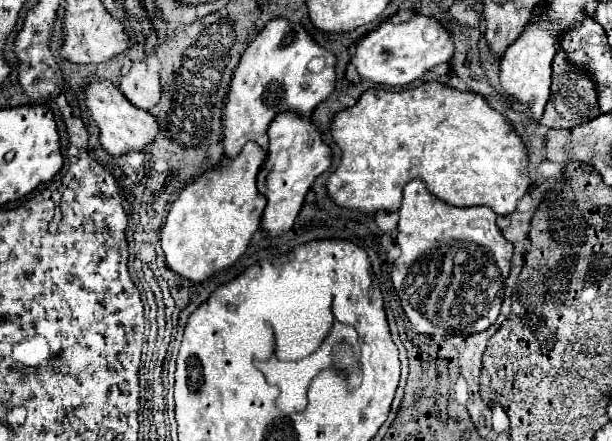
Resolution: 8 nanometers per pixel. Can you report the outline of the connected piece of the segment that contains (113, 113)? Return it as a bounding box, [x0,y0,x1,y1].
[85,80,159,156]

